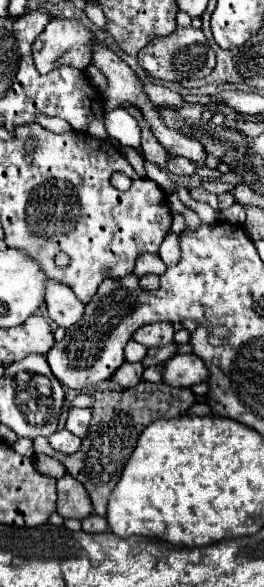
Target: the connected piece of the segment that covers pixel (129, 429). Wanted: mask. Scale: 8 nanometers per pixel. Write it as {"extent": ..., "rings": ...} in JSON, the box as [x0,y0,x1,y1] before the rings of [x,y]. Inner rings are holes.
{"extent":[54,382,194,516],"rings":[[[140,382],[134,388],[126,388],[122,392],[96,392],[94,394],[96,402],[92,406],[94,418],[88,436],[82,440],[82,448],[76,454],[60,454],[54,452],[56,456],[68,470],[70,476],[74,476],[78,482],[84,484],[88,490],[94,512],[100,516],[106,516],[106,506],[108,498],[116,486],[116,482],[122,476],[122,470],[134,452],[134,446],[138,442],[138,436],[142,430],[158,418],[176,418],[184,414],[192,404],[194,404],[194,394],[190,388],[172,388],[164,382],[160,384],[150,384],[150,382]]]}

